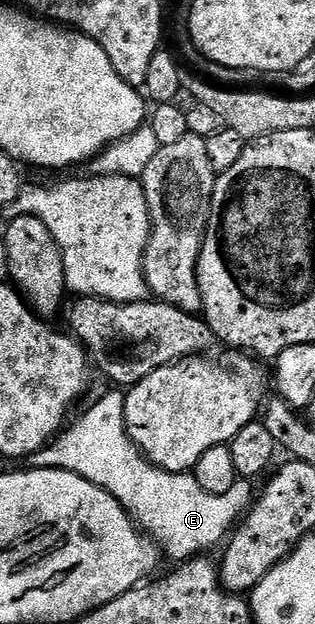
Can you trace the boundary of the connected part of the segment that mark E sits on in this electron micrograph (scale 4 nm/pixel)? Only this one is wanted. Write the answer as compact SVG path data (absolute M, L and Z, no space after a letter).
M109 389L97 404L85 410L85 415L77 423L69 422L48 446L28 456L27 466L38 471L42 469L69 471L78 477L86 477L86 481L106 489L106 493L114 496L128 510L140 530L150 536L152 542L167 558L169 555L170 558L176 559L175 561L187 561L193 557L203 556L211 547L219 548L229 538L230 532L237 526L241 516L251 508L254 502L253 484L249 480L237 478L234 489L230 489L230 493L215 495L206 493L206 489L198 485L195 474L164 471L154 466L128 435L124 420L124 396L123 390Z

